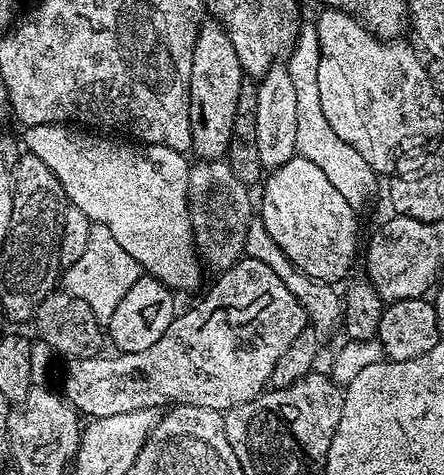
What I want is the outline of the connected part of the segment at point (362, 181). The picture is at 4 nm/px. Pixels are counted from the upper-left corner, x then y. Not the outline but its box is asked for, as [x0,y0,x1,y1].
[287,21,379,208]

